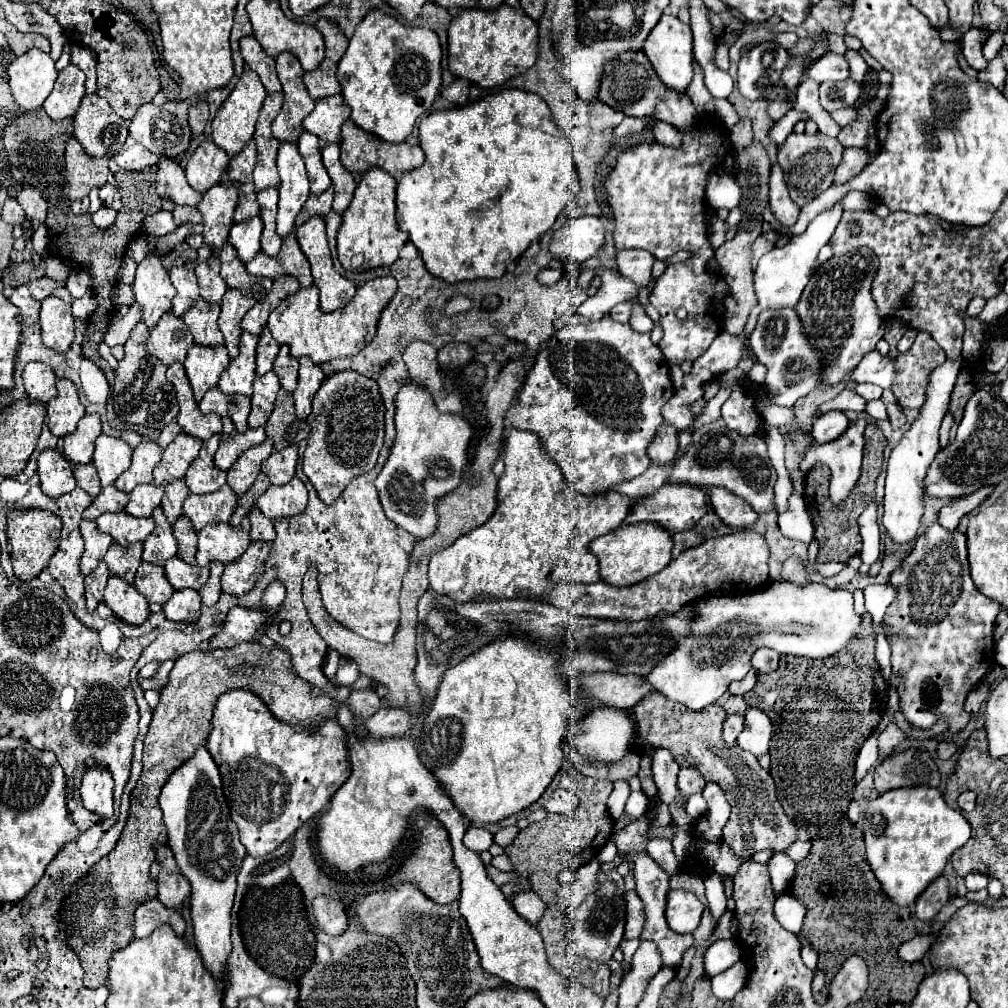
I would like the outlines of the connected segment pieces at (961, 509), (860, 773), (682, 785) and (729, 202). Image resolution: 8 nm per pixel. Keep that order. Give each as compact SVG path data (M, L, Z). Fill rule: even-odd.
M988 486L988 488L980 488L980 490L976 490L976 492L970 494L970 496L952 500L948 506L944 506L944 508L940 510L938 522L940 522L946 530L950 530L950 532L956 530L960 518L962 518L964 514L972 512L974 508L978 508L978 506L992 494L992 490L994 490L994 486Z
M872 734L858 752L856 768L854 768L854 784L858 784L868 774L868 770L876 764L876 758L878 758L878 742L876 740L878 740L878 734Z
M682 768L678 772L678 788L684 796L690 796L690 794L696 794L696 792L702 792L704 790L704 778L700 772L696 772L696 768Z
M712 172L710 180L706 184L706 200L708 200L710 208L732 210L738 206L740 196L742 196L742 192L736 186L734 178L730 178L724 172Z

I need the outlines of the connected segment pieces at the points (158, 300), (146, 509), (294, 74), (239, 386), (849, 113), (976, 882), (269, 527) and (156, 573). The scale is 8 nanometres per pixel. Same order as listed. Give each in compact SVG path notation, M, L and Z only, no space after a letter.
M150 254L138 264L132 290L136 304L142 308L140 320L148 328L154 328L160 316L170 310L174 298L172 282L158 256Z
M140 484L130 492L130 502L126 506L126 512L130 516L138 518L150 518L152 510L160 506L164 494L164 486L152 486L152 484Z
M284 52L276 58L276 72L282 82L284 106L272 124L272 132L280 142L298 142L304 132L302 120L314 110L314 100L302 82L304 70L296 56Z
M242 332L240 338L240 354L230 362L230 366L224 370L218 390L232 396L232 394L244 394L252 396L252 382L254 382L254 356L256 356L256 344L258 336L252 336L248 332Z
M846 108L846 110L836 110L836 112L831 113L832 118L844 126L844 124L852 124L854 120L858 120L858 114L854 112L854 108Z
M972 872L972 874L966 876L966 888L968 888L970 892L978 892L978 890L982 890L982 888L986 888L986 884L988 884L988 878L986 878L984 874L976 874L976 872Z
M252 508L248 518L250 518L250 542L268 542L270 544L276 538L272 520L266 518L258 508Z
M148 562L140 564L134 586L146 598L148 604L164 604L170 600L174 592L174 588L168 584L164 576L164 568L156 564L148 564Z

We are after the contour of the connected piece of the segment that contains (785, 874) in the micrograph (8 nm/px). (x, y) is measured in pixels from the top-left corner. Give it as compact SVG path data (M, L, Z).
M777 852L767 863L767 868L770 868L770 878L772 878L772 884L774 884L774 892L782 894L784 892L784 880L794 876L796 864L785 853Z

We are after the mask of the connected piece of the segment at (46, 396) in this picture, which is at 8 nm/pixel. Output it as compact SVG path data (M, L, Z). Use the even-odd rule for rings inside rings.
M26 364L22 378L30 400L40 400L42 404L48 404L52 398L56 398L56 374L46 364Z

